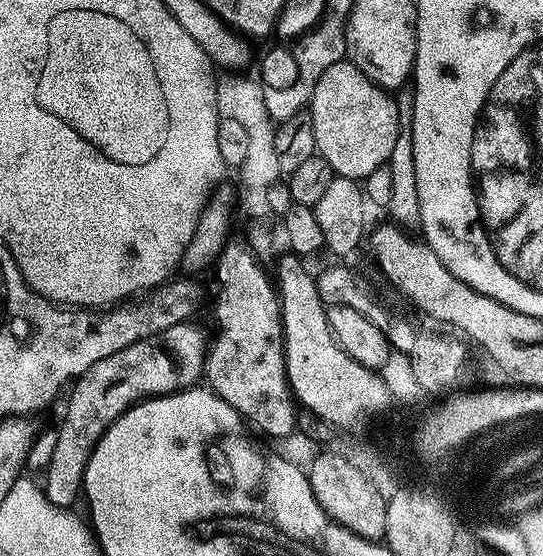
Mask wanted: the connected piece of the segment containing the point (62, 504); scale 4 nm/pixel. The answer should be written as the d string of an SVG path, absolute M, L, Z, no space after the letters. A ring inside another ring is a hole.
M186 323L167 327L167 331L150 337L148 342L137 342L95 363L84 379L72 386L65 425L58 428L55 451L43 477L45 497L50 504L57 508L72 508L77 497L80 498L89 457L106 430L140 400L196 386L203 377L206 352L206 338L201 338L193 323Z

